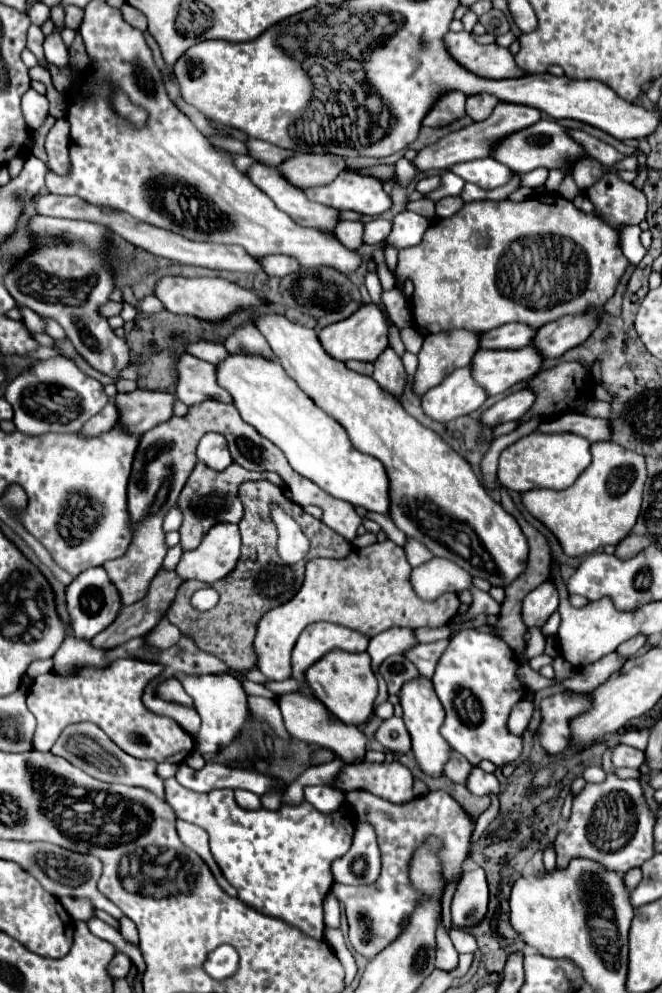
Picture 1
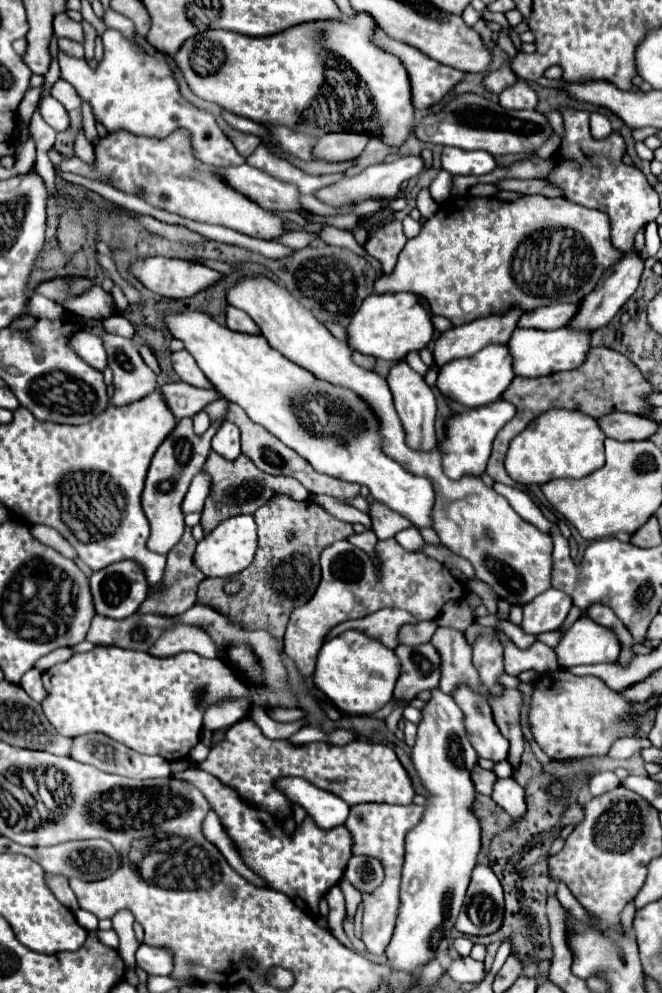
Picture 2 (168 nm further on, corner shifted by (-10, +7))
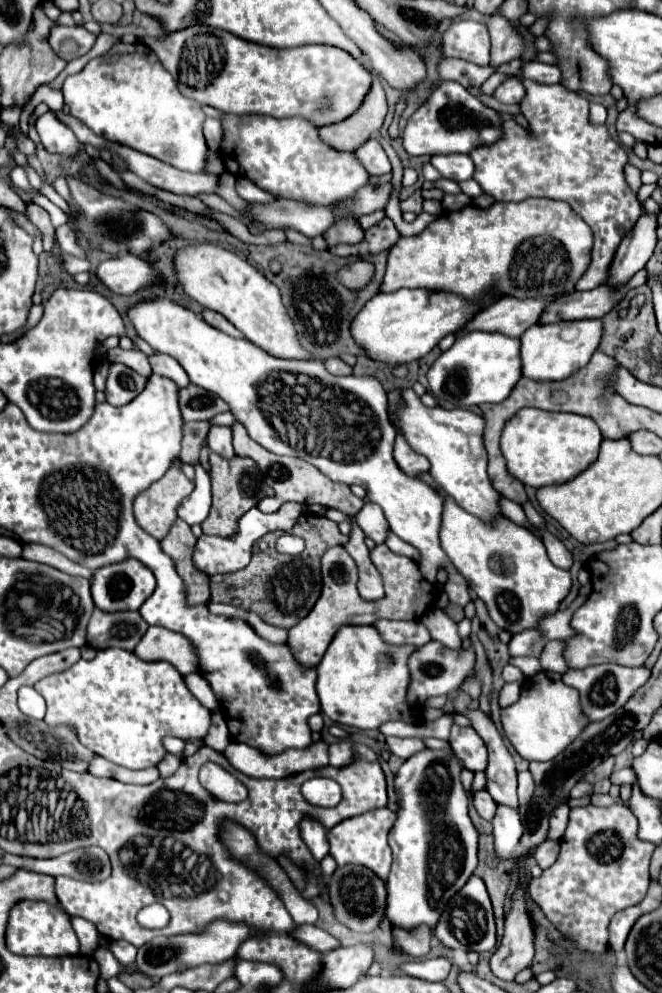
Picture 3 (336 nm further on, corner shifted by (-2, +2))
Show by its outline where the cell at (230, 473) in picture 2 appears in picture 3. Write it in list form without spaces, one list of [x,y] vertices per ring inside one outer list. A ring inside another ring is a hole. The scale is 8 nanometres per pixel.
[[[211,453],[211,485],[213,485],[213,507],[209,517],[201,523],[205,535],[217,535],[217,537],[233,537],[237,535],[237,521],[255,507],[263,497],[271,497],[273,489],[267,487],[267,483],[261,481],[257,473],[257,463],[247,457],[233,457],[223,459],[217,453]]]

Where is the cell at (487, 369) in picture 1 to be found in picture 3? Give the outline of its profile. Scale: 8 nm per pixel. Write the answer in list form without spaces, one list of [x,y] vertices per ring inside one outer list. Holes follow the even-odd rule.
[[[581,319],[581,321],[559,321],[545,323],[527,329],[521,337],[521,359],[523,359],[523,375],[537,377],[569,377],[571,373],[585,367],[599,347],[603,337],[601,319]]]

